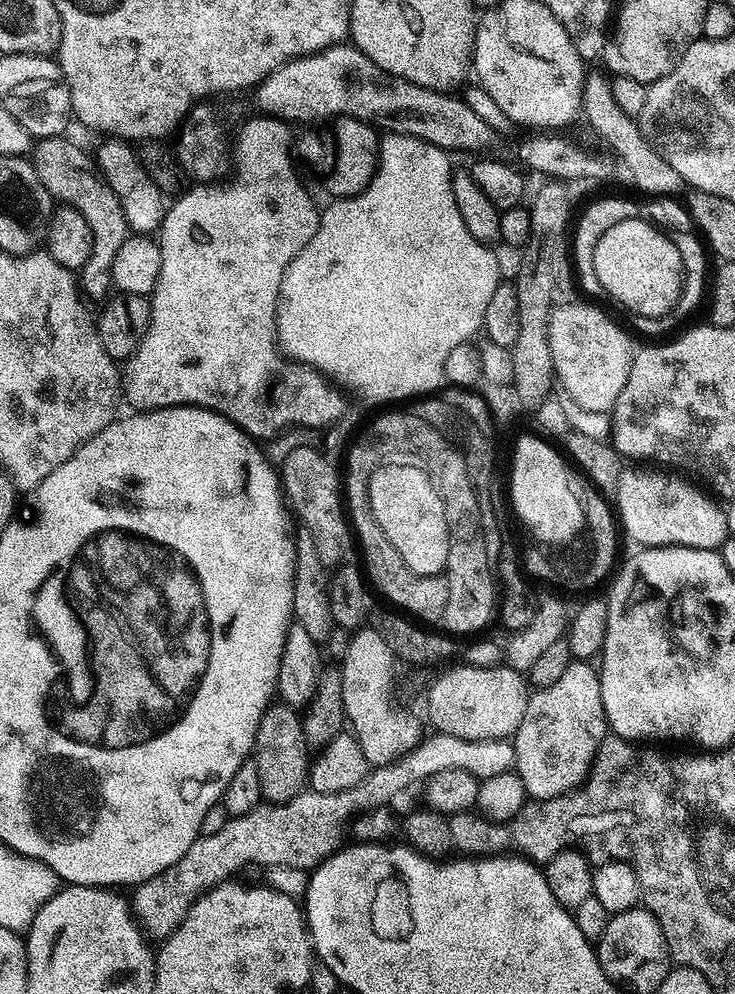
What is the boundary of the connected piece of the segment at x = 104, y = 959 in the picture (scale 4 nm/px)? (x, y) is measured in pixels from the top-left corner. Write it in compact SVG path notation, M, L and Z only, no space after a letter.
M85 884L64 886L57 890L42 906L42 910L38 910L34 922L26 933L28 966L34 966L34 968L40 966L46 970L48 962L50 962L48 956L52 952L56 958L72 956L72 962L74 962L74 956L78 952L78 954L86 956L82 962L86 966L90 966L92 972L96 968L98 968L98 972L110 972L110 974L134 970L136 974L140 974L140 978L148 978L148 972L156 972L153 949L148 949L147 942L149 943L149 941L145 938L140 926L134 921L129 901L125 897L123 900L116 892L119 891L108 888L87 888Z

